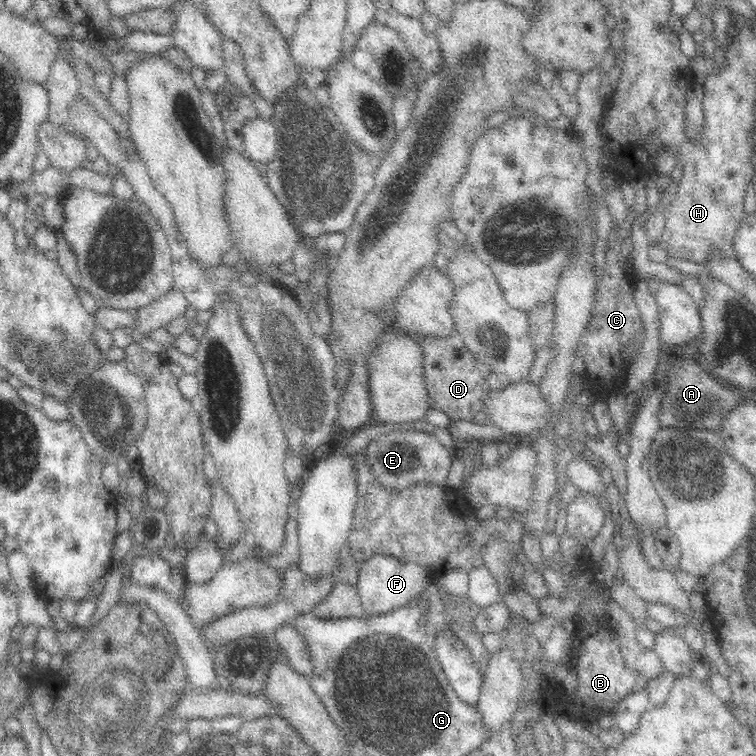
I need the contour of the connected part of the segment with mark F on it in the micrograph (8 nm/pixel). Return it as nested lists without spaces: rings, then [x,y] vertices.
[[[385,554],[374,556],[363,565],[356,588],[362,607],[362,619],[386,616],[398,608],[410,606],[420,594],[425,592],[432,580],[419,566],[407,564],[407,562],[402,564],[399,560]]]

